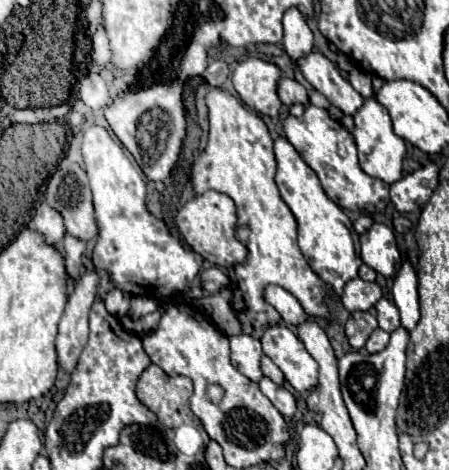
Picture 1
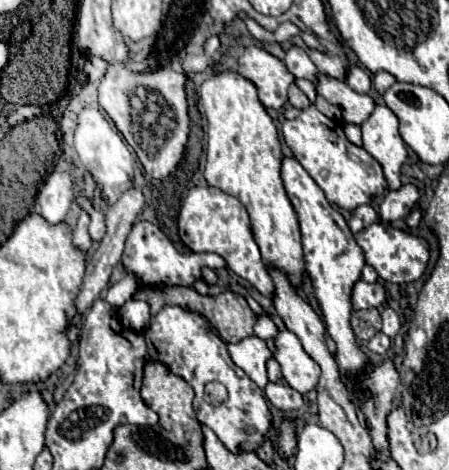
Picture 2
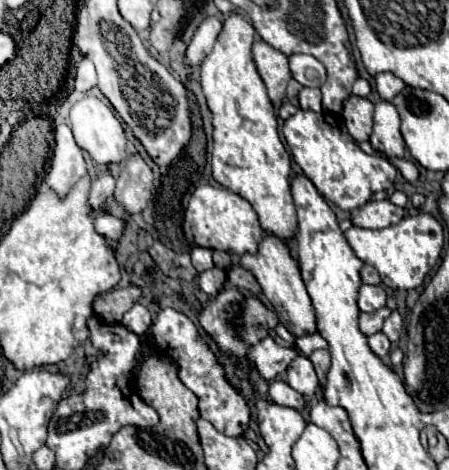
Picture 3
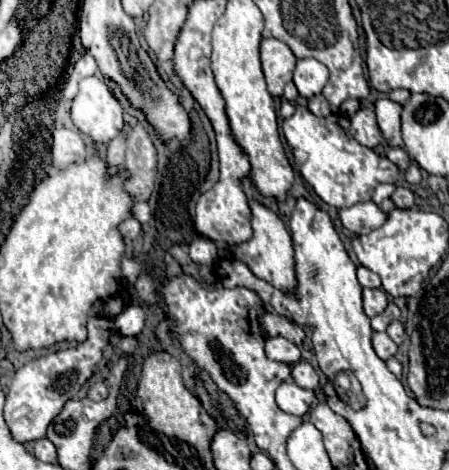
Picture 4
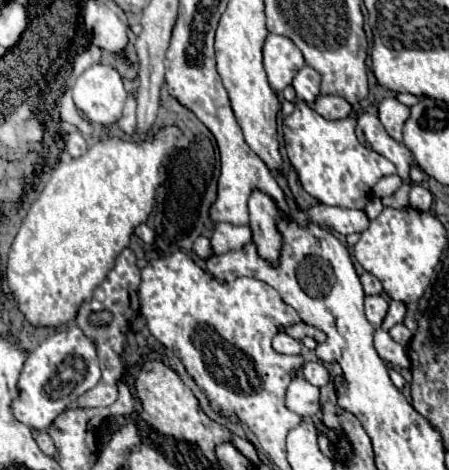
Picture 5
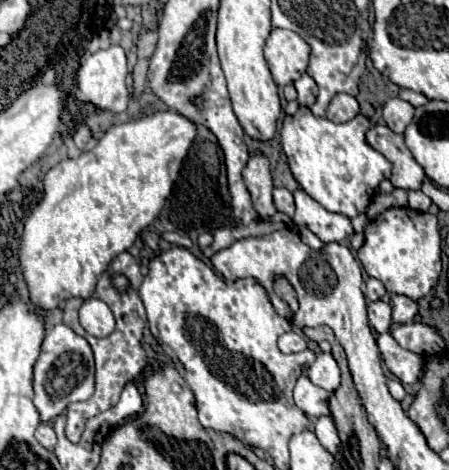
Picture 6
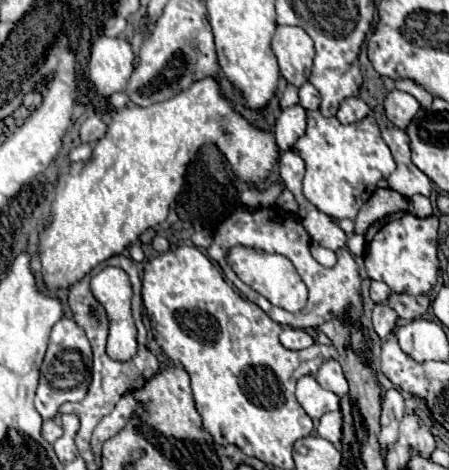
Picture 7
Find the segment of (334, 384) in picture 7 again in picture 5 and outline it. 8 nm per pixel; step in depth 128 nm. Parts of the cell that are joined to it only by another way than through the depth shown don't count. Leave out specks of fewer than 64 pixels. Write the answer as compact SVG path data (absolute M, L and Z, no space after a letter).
M306 362L304 368L302 368L302 374L304 374L304 378L306 378L310 384L314 384L314 386L318 386L318 388L330 382L330 374L328 374L326 366L320 364L320 362Z

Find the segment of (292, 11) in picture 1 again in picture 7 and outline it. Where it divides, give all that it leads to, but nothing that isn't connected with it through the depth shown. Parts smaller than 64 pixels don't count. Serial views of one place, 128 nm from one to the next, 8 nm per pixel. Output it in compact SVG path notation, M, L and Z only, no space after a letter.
M306 82L306 84L300 86L298 96L300 96L300 106L302 108L306 108L306 110L318 110L318 106L320 106L320 94L318 94L318 90L310 82Z

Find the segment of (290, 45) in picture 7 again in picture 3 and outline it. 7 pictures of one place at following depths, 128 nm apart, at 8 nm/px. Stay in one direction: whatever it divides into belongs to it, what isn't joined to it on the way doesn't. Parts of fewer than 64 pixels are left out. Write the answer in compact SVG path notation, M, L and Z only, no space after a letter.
M262 40L252 44L252 58L262 82L266 84L272 104L278 108L286 98L286 86L292 78L288 68L288 58Z

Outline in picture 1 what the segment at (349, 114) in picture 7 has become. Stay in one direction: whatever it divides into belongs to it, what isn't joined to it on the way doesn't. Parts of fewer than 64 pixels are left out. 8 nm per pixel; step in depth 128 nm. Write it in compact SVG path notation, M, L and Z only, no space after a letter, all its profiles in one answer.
M280 78L278 80L278 98L286 106L292 106L296 102L308 104L308 94L306 94L304 86L298 84L296 80L290 80L290 78Z

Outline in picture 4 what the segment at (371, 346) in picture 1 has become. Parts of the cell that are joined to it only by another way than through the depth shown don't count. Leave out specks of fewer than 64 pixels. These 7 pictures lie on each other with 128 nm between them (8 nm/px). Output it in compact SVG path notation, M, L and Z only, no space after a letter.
M374 332L372 334L372 346L374 346L374 352L382 360L388 360L390 356L394 356L398 352L398 346L390 340L390 336L386 332Z

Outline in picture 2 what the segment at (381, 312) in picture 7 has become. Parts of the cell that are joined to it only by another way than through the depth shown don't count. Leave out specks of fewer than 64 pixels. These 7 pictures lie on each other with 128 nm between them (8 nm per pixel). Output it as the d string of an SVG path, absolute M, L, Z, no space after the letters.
M358 280L352 288L352 308L354 310L366 310L366 308L382 306L384 298L386 298L386 292L384 292L382 284L378 284L378 282L368 284L364 280Z

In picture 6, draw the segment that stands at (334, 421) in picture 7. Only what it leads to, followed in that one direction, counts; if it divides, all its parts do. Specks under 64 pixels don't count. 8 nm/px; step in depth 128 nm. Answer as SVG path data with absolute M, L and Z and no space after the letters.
M320 416L314 424L314 432L320 440L320 444L330 452L330 454L336 454L338 446L340 446L340 440L338 440L338 432L336 432L336 426L332 424L332 418L330 416Z

